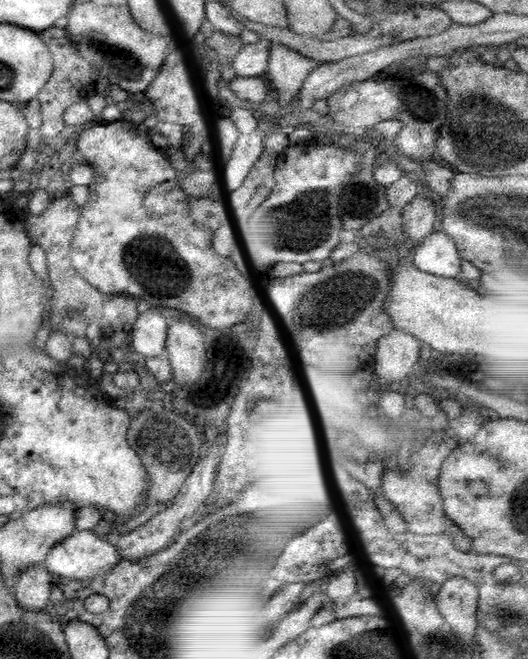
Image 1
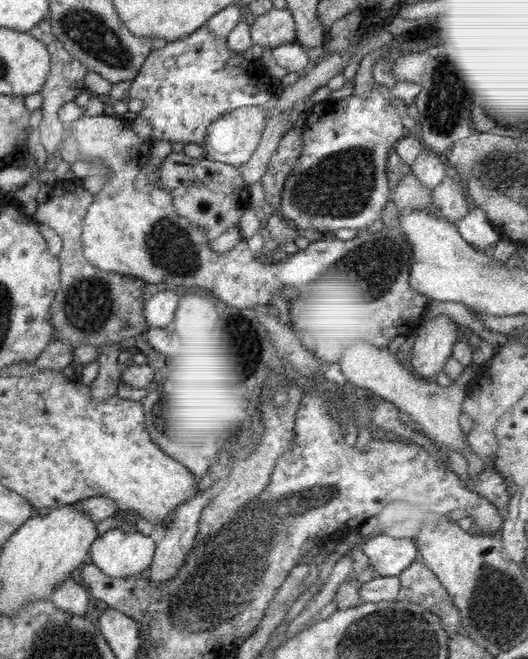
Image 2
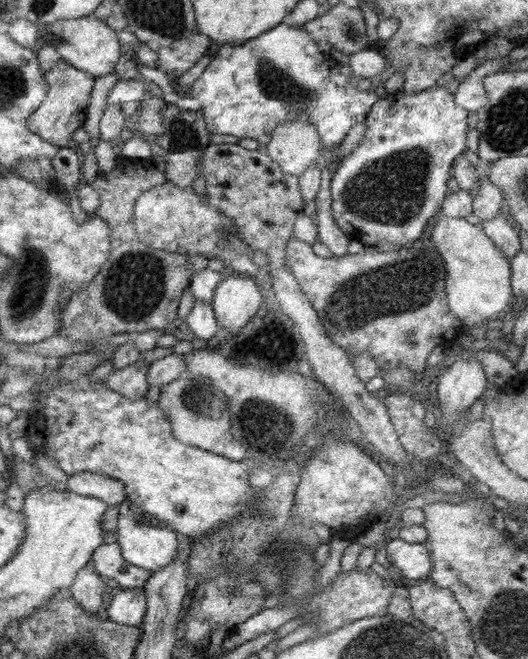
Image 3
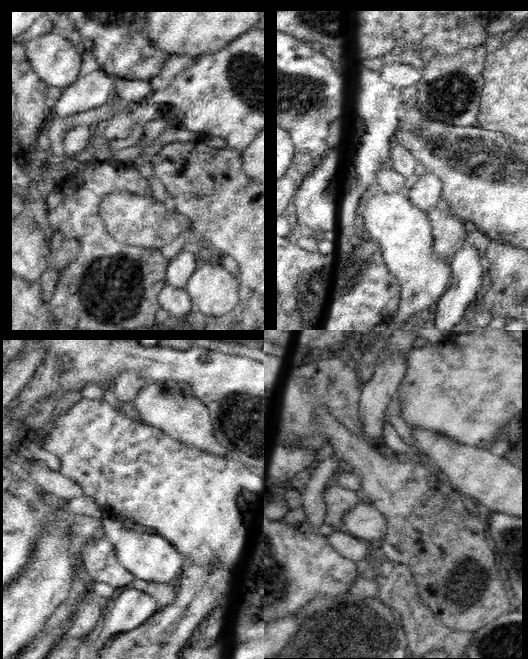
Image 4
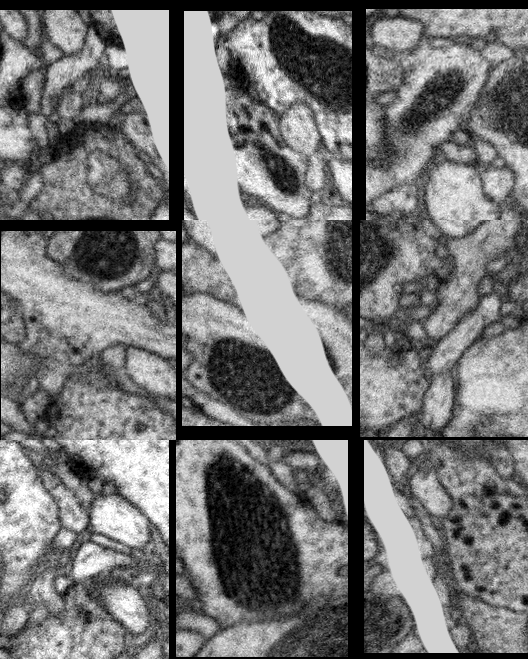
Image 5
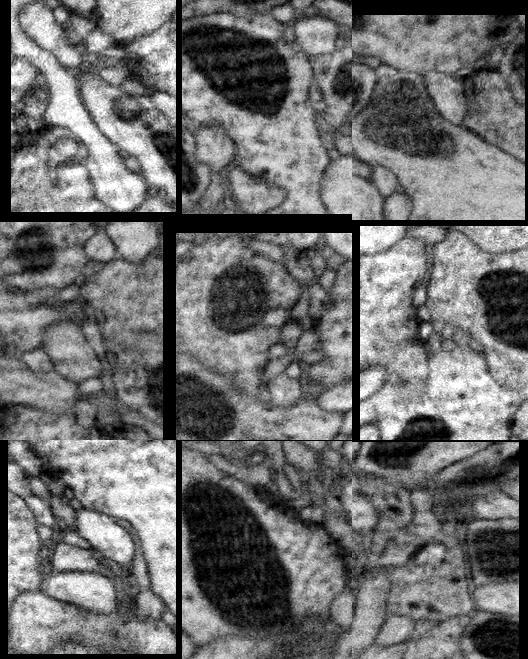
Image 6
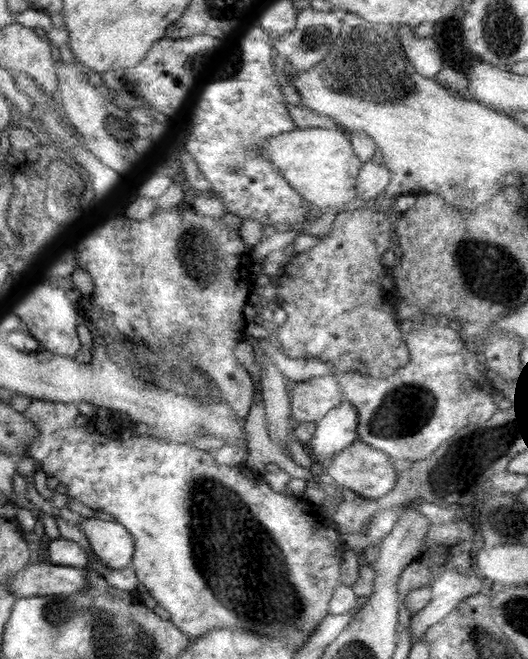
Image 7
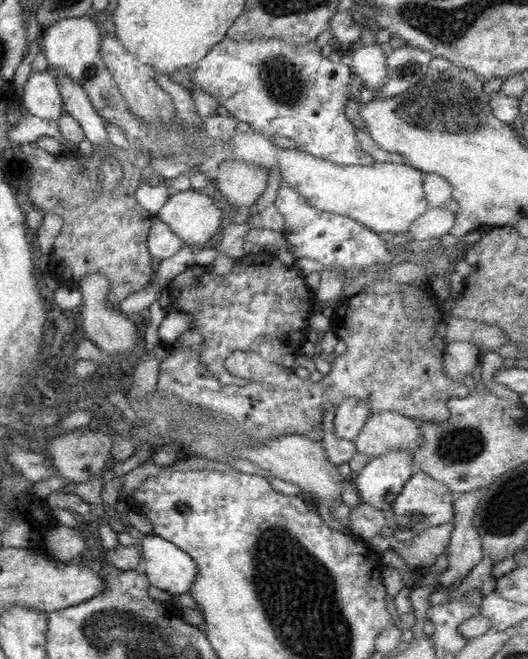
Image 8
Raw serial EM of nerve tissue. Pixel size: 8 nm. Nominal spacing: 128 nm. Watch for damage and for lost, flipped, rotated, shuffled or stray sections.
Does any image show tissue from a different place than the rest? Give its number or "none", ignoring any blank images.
none

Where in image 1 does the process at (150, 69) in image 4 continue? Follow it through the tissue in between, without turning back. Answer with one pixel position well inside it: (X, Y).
(97, 22)

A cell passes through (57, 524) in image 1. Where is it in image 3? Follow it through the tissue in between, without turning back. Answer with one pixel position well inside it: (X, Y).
(61, 530)

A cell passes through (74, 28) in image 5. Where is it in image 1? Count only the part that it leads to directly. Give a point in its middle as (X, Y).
(4, 61)

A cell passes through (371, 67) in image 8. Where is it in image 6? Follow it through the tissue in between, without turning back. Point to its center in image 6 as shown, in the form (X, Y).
(317, 36)

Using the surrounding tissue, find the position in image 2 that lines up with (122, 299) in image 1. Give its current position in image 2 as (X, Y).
(134, 287)

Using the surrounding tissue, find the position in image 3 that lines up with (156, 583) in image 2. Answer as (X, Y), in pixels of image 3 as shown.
(171, 569)

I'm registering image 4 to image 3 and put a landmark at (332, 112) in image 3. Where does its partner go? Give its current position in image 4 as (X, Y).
(315, 105)

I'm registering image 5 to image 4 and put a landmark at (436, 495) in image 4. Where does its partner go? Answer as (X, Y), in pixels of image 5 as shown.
(493, 477)

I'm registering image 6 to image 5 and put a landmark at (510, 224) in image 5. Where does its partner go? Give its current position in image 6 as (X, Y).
(431, 241)

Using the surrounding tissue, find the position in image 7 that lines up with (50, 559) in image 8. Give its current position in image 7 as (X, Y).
(3, 552)

